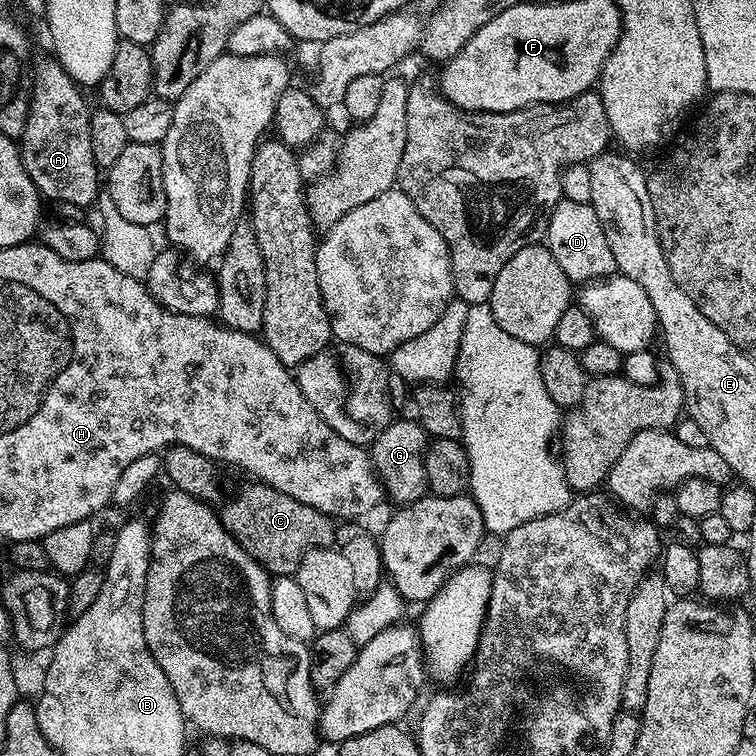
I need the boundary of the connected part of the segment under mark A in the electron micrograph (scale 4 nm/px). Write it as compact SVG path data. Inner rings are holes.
M51 55L44 56L35 61L32 73L32 101L26 126L18 138L20 159L26 166L34 186L41 197L52 200L61 200L64 204L95 205L97 192L102 188L102 172L94 162L94 150L90 150L90 107L84 101L81 85L66 74L59 60Z

